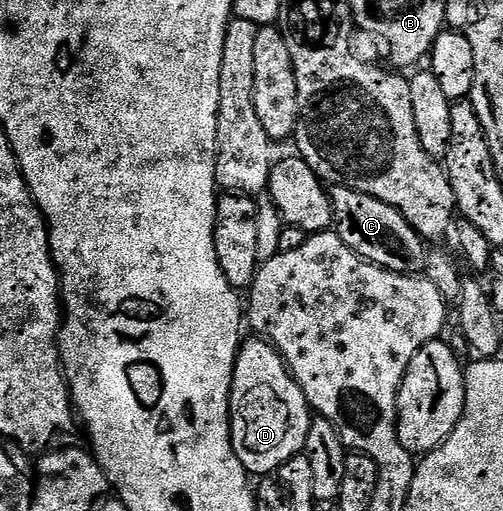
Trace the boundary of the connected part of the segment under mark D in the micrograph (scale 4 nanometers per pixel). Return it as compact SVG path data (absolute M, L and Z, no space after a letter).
M259 335L251 339L241 344L232 372L232 390L228 396L232 446L234 455L238 455L249 474L272 475L289 459L305 452L314 414L280 352Z

